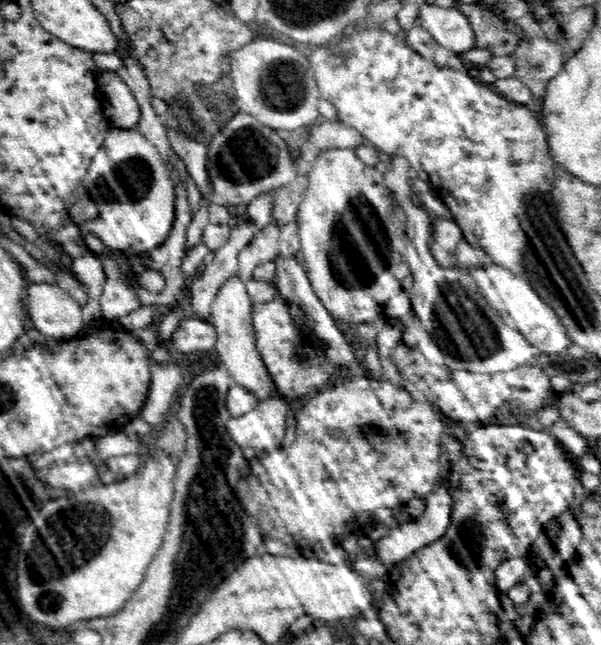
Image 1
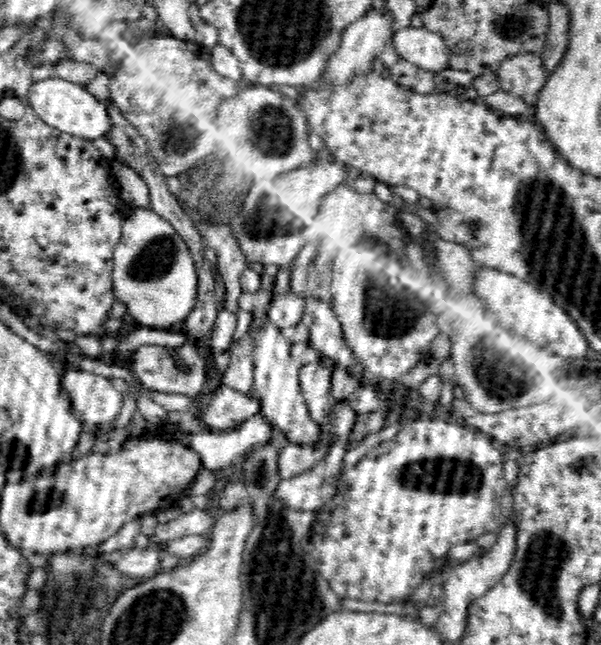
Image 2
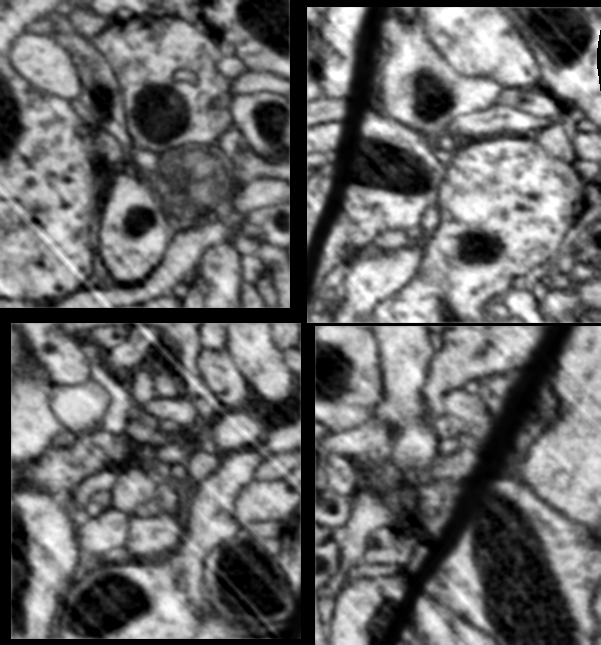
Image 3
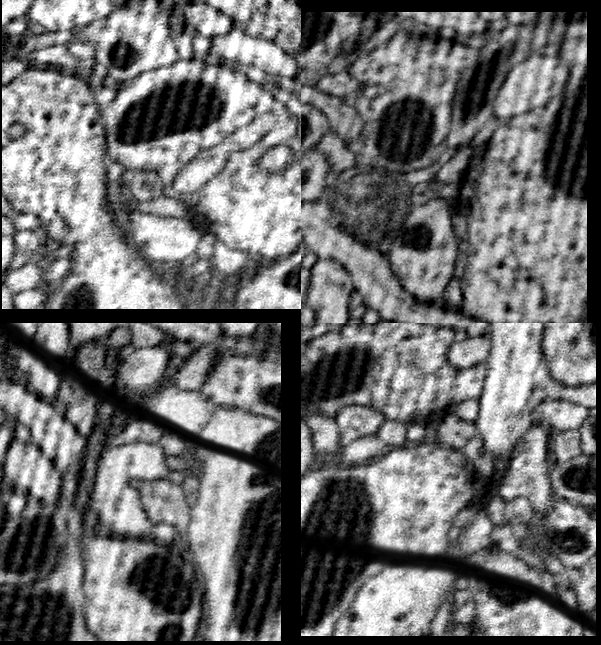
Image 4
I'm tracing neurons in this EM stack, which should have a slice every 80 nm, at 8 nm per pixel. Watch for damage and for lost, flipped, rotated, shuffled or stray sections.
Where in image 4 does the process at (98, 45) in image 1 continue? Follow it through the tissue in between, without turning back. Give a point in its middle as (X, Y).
(534, 82)

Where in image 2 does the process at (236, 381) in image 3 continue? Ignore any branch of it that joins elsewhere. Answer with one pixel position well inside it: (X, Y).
(240, 375)

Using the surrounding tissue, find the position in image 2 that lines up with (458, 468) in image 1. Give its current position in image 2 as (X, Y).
(519, 497)

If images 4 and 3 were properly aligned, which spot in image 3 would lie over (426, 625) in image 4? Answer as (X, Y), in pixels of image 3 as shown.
(427, 36)

